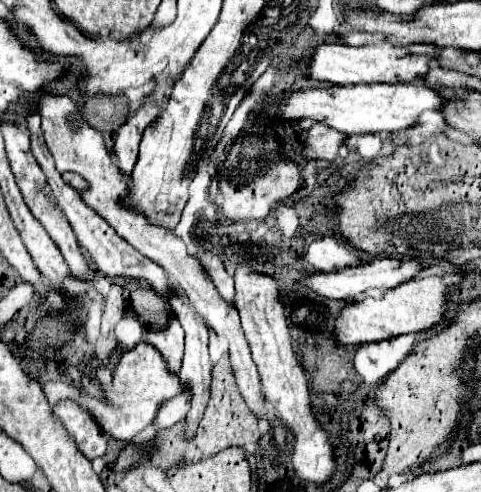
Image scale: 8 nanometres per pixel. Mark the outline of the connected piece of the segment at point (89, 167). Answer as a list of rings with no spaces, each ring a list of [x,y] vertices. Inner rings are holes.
[[[42,95],[40,97],[40,115],[42,115],[42,131],[44,131],[44,139],[46,145],[52,153],[52,157],[56,159],[56,167],[60,173],[64,171],[72,171],[78,173],[86,179],[88,187],[86,191],[82,191],[82,199],[88,207],[92,207],[122,239],[126,239],[134,249],[138,249],[142,255],[146,255],[148,259],[156,261],[164,271],[166,277],[170,277],[170,283],[176,287],[180,287],[186,295],[186,301],[204,317],[204,321],[222,337],[228,339],[230,345],[230,361],[232,361],[232,369],[236,375],[236,383],[238,389],[244,397],[244,401],[248,403],[248,407],[258,413],[262,419],[268,419],[272,423],[272,431],[274,431],[274,443],[278,447],[284,447],[286,443],[286,429],[282,425],[282,421],[278,421],[274,415],[266,415],[264,413],[264,395],[262,395],[262,387],[260,387],[260,377],[258,371],[254,367],[252,355],[250,355],[250,347],[246,343],[244,331],[240,327],[240,317],[238,311],[232,303],[226,303],[220,295],[218,289],[214,287],[214,283],[210,283],[210,277],[202,271],[202,263],[198,263],[198,259],[194,259],[194,255],[188,253],[186,245],[172,233],[166,231],[164,227],[154,227],[152,223],[146,223],[146,219],[142,215],[136,215],[124,201],[128,199],[128,191],[130,191],[130,183],[124,175],[118,173],[118,167],[112,163],[104,139],[102,135],[92,129],[80,115],[78,107],[74,101],[70,101],[68,97],[52,97],[52,95]],[[68,117],[74,117],[78,121],[78,127],[70,127],[68,125]]]

